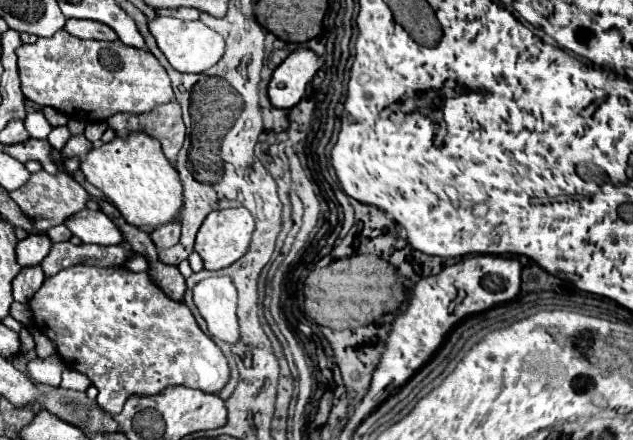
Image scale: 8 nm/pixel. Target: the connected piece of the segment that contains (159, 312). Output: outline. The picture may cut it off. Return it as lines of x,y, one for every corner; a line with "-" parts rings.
72,265
46,279
28,305
32,307
36,329
52,339
66,367
84,373
92,385
96,385
100,391
96,401
106,413
120,413
130,395
158,395
172,385
220,393
230,379
230,367
224,353
200,329
194,313
184,303
172,301
160,291
146,271
134,273
126,267

